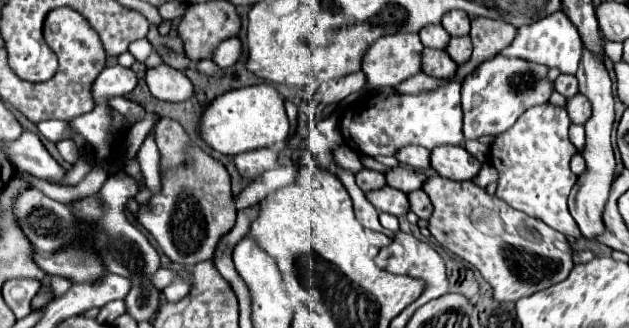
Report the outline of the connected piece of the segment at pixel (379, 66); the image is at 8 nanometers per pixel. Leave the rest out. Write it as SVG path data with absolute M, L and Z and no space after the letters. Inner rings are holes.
M392 33L392 35L384 35L378 41L374 41L362 55L362 71L366 75L366 85L359 93L354 93L343 99L337 109L343 109L348 104L359 98L361 93L368 91L376 91L380 87L394 87L400 81L404 81L406 77L412 77L414 73L420 73L420 53L422 53L424 45L420 41L420 37L416 33Z

